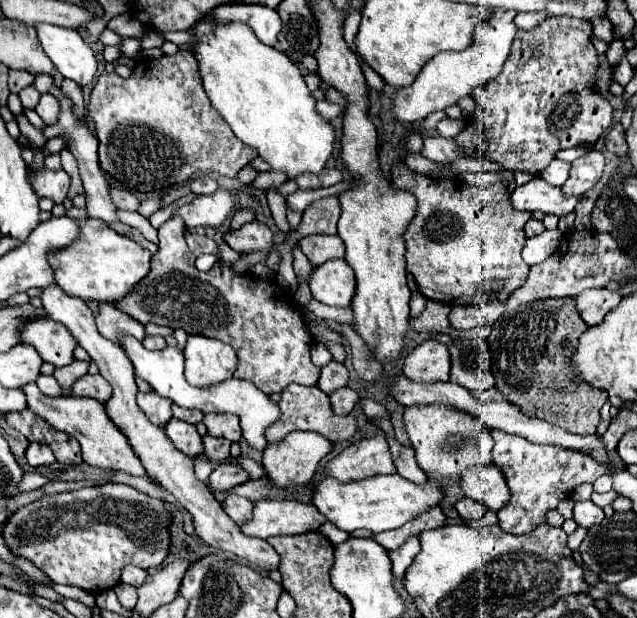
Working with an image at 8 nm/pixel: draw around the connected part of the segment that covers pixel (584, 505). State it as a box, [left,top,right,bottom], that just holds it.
[574,502,604,528]

